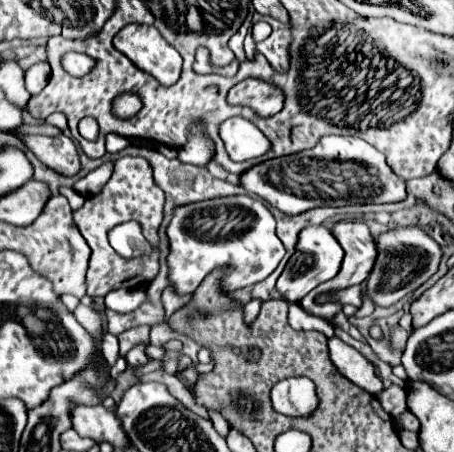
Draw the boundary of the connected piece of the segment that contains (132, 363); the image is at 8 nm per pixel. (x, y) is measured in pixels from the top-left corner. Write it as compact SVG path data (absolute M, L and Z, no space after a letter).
M137 345L137 347L133 347L127 355L123 355L123 359L127 361L129 367L137 367L137 365L143 365L143 363L149 361L149 359L145 357L143 349L145 349L145 345Z

